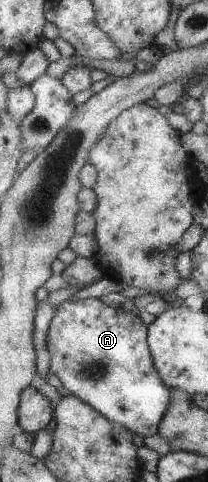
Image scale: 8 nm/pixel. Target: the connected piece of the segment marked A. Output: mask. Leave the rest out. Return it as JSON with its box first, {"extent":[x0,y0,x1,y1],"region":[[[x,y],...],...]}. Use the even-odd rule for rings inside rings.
{"extent":[46,298,173,438],"region":[[[89,298],[62,302],[56,308],[46,335],[50,371],[62,382],[67,394],[80,397],[107,419],[125,425],[142,438],[159,434],[161,421],[173,403],[171,388],[163,381],[154,362],[148,342],[149,330],[150,326],[143,323],[137,313],[107,305],[99,298]]]}

